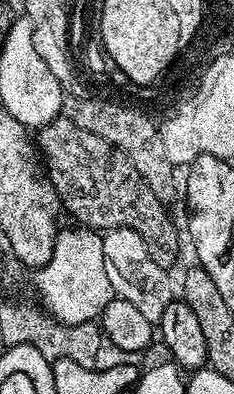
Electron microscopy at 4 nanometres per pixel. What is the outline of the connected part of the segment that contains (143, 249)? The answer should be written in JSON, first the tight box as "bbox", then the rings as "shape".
{"bbox":[102,230,175,324],"shape":[[[134,230],[109,231],[102,239],[104,264],[114,296],[130,302],[147,321],[160,324],[164,310],[175,298],[175,281],[172,281],[168,268],[156,264],[148,240]]]}

